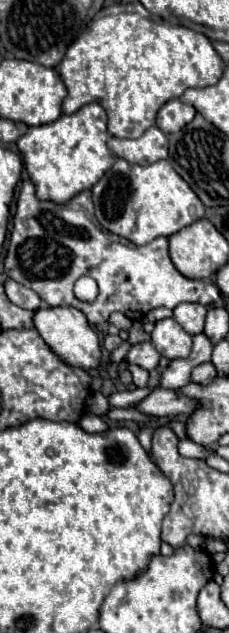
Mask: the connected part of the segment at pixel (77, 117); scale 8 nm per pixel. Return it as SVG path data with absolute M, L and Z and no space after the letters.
M98 103L86 104L74 114L62 114L56 122L30 128L16 144L26 172L36 186L36 196L50 202L68 202L78 192L92 188L114 164L107 146L107 114Z

